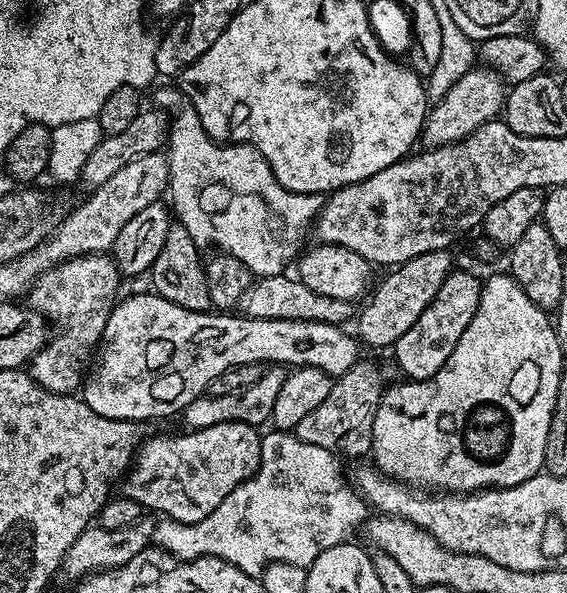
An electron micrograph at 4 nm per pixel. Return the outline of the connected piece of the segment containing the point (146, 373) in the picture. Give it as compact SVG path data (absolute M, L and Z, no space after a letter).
M154 293L131 295L128 299L120 298L109 313L102 347L97 362L83 380L81 398L87 402L89 409L93 409L93 413L101 413L101 417L136 421L167 419L170 415L178 416L193 400L204 394L210 388L213 377L221 377L225 369L233 369L237 365L261 363L294 369L318 367L323 361L319 359L331 359L332 368L352 367L360 362L361 343L354 334L346 335L343 330L340 324L325 321L269 321L248 319L242 313L190 311Z

